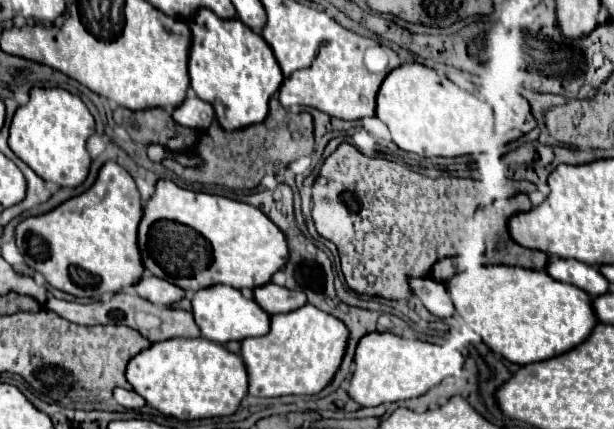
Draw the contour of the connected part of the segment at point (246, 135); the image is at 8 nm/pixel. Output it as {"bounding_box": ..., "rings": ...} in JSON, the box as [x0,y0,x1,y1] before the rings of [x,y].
{"bounding_box":[162,96,314,190],"rings":[[[274,96],[270,100],[270,110],[264,122],[252,124],[240,130],[224,130],[218,120],[214,118],[212,126],[200,132],[196,142],[196,154],[202,160],[202,164],[188,168],[182,166],[174,154],[168,150],[168,156],[162,160],[162,166],[176,172],[178,176],[190,180],[190,182],[202,182],[202,184],[222,184],[228,188],[240,188],[250,190],[260,184],[260,180],[266,174],[276,174],[278,170],[286,168],[290,162],[298,160],[300,156],[308,156],[314,152],[314,136],[310,132],[300,132],[300,124],[296,124],[296,114],[286,112],[278,98]]]}

